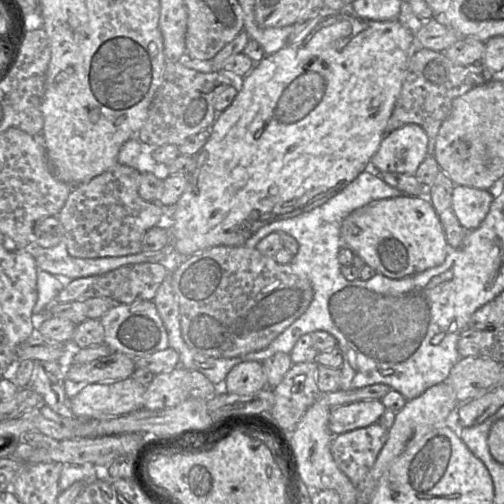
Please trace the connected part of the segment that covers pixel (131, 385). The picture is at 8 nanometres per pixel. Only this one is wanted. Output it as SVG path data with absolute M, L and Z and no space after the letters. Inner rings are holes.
M132 377L111 382L84 385L70 400L70 410L77 418L110 418L143 408L147 386Z

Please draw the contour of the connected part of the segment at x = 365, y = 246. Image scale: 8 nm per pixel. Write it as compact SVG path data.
M402 195L373 201L351 212L340 228L341 248L347 247L377 273L403 279L441 265L449 252L443 226L426 196Z

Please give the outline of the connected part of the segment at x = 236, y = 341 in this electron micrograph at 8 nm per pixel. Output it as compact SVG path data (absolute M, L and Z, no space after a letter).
M215 246L196 253L171 272L171 283L179 305L181 336L191 351L214 358L234 358L265 349L274 339L286 330L295 320L303 315L311 304L314 292L310 281L303 275L296 274L289 264L279 264L273 257L262 255L255 247Z

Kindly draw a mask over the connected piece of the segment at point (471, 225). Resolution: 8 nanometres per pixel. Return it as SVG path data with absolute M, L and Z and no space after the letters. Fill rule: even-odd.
M454 186L452 209L466 231L479 227L489 212L493 196L489 190L469 186Z

